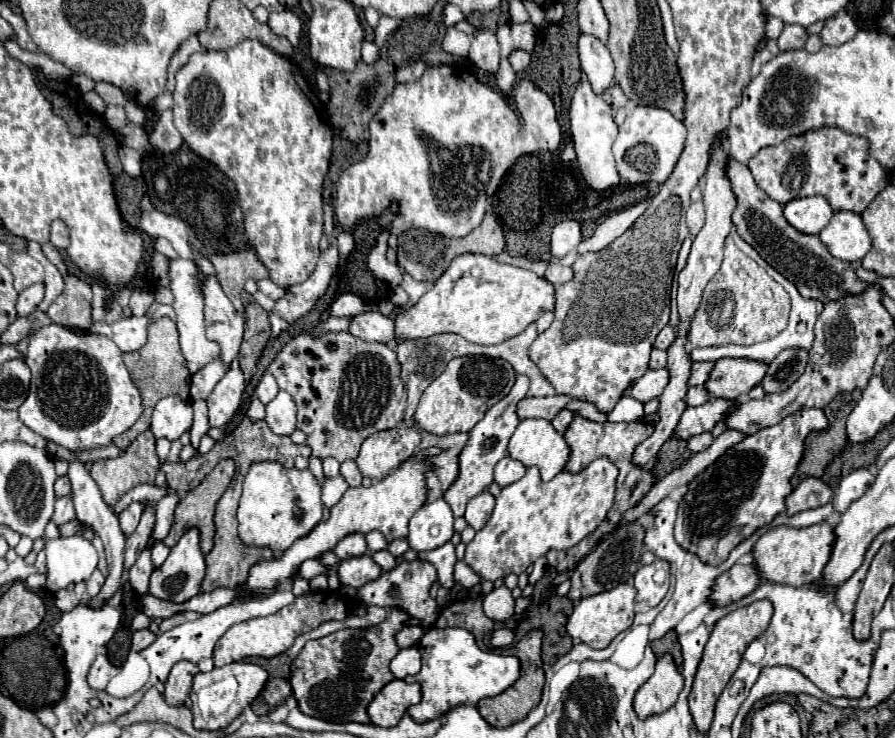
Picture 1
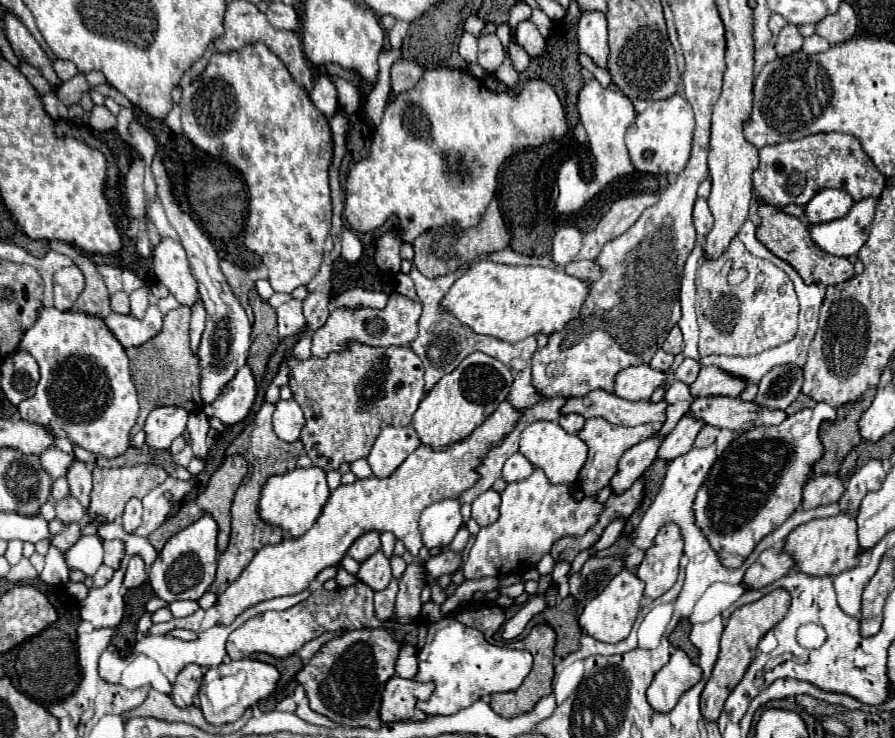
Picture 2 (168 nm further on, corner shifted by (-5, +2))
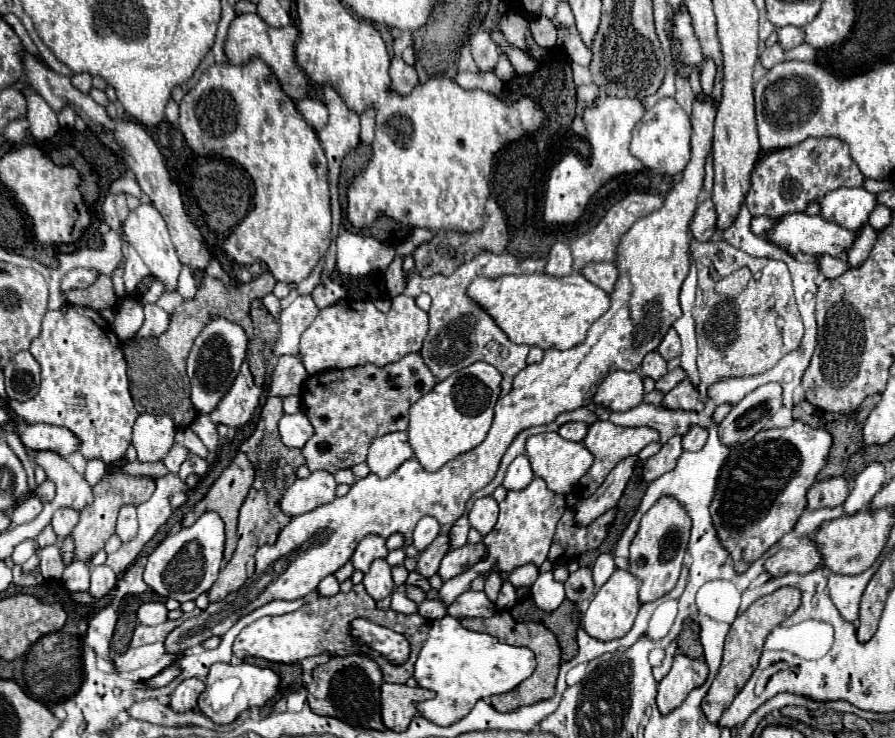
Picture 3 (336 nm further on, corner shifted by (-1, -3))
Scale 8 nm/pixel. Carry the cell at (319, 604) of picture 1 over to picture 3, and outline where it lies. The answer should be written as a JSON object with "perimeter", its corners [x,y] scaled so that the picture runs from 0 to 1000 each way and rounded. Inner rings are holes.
{"perimeter":[[[398,791],[389,805],[375,805],[371,810],[353,810],[346,818],[340,818],[337,824],[333,824],[331,829],[317,832],[317,835],[297,835],[291,837],[286,843],[282,843],[279,848],[275,848],[264,870],[261,870],[261,886],[266,892],[273,889],[288,889],[302,897],[315,897],[315,900],[326,900],[353,886],[369,886],[369,889],[387,889],[389,886],[399,886],[402,883],[412,889],[425,902],[427,908],[427,919],[429,924],[442,924],[442,927],[451,927],[460,913],[463,913],[463,897],[465,889],[472,878],[472,873],[478,864],[478,854],[480,854],[480,843],[467,832],[445,832],[440,827],[425,827],[420,821],[420,813],[407,799],[404,791]],[[396,837],[411,837],[425,848],[431,848],[440,856],[451,859],[458,873],[460,873],[460,886],[456,892],[454,900],[449,902],[438,902],[429,889],[422,886],[418,881],[413,881],[404,875],[398,864],[391,860],[391,843]]]}

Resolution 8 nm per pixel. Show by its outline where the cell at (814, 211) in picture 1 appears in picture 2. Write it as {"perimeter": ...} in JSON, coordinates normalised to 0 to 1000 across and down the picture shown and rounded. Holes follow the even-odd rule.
{"perimeter":[[[918,256],[905,270],[905,275],[898,278],[898,294],[903,302],[925,302],[932,297],[943,294],[954,270],[939,256]]]}

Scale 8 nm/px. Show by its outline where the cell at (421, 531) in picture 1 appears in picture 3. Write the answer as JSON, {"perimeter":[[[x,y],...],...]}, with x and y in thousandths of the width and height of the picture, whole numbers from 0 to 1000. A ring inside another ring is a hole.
{"perimeter":[[[474,699],[474,702],[465,710],[465,718],[463,718],[463,734],[460,734],[460,737],[465,740],[467,748],[472,748],[472,745],[476,745],[478,737],[492,724],[492,718],[494,718],[494,713],[489,710],[487,702]]]}

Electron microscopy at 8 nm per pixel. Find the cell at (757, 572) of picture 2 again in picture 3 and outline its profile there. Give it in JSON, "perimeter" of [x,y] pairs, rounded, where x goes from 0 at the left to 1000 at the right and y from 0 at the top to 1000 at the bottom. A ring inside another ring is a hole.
{"perimeter":[[[903,726],[896,729],[892,740],[887,743],[880,743],[880,745],[874,743],[869,751],[858,756],[854,764],[856,775],[860,775],[863,780],[876,780],[880,775],[903,778],[912,772],[914,767],[918,767],[918,751],[914,740],[909,737],[909,732]]]}

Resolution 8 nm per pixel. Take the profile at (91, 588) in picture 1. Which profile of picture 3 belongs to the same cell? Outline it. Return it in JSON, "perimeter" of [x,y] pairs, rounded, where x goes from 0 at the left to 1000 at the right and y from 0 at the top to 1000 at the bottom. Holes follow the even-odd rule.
{"perimeter":[[[109,767],[101,770],[101,808],[114,810],[118,808],[130,791],[130,778],[121,767]]]}

